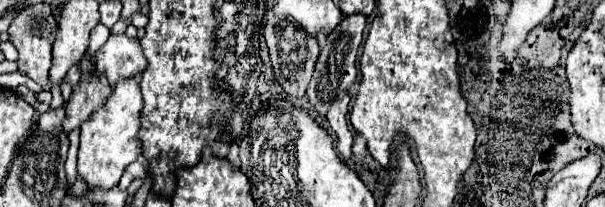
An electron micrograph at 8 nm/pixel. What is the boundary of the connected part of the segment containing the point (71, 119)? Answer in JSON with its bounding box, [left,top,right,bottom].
[63,55,111,135]

